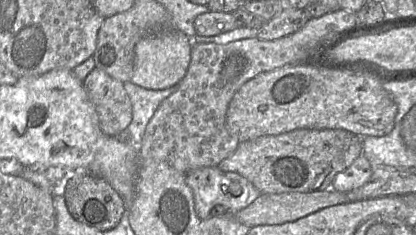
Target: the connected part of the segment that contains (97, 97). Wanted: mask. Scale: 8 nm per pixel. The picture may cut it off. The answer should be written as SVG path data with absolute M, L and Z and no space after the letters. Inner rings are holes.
M94 68L82 81L101 131L118 137L132 120L132 105L122 82Z

